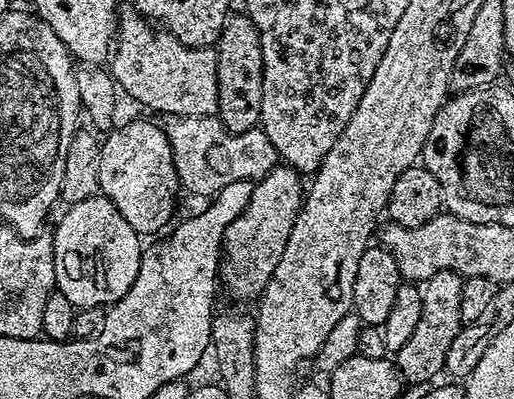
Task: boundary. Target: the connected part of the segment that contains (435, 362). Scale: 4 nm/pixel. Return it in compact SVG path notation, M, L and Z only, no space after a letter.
M454 270L435 272L435 276L431 276L428 282L424 283L421 290L423 313L419 316L419 324L415 327L415 332L411 332L407 344L403 344L403 348L395 351L395 365L406 383L429 381L432 383L434 381L432 378L445 370L447 352L450 351L455 336L463 327L459 312L462 296L463 278Z

